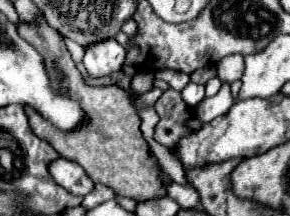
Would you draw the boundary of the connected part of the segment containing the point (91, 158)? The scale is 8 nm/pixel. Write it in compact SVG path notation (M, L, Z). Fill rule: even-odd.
M43 16L41 22L37 22L37 26L27 26L27 24L29 22L19 22L17 30L21 38L27 40L43 56L45 70L49 70L53 90L65 94L67 98L73 98L75 102L79 102L81 110L85 110L85 122L71 132L63 132L57 130L55 126L49 126L49 122L45 122L41 114L35 114L35 110L29 110L29 106L25 106L25 114L29 118L31 130L39 138L47 140L63 158L77 162L93 182L111 186L121 196L129 196L133 200L165 196L165 188L157 178L155 162L149 160L149 146L139 130L141 124L139 114L131 106L131 98L127 96L127 92L119 86L87 84L79 74L71 58L71 52L65 46L63 34L59 34L59 30L53 30L53 26L49 26L49 22L45 22Z

